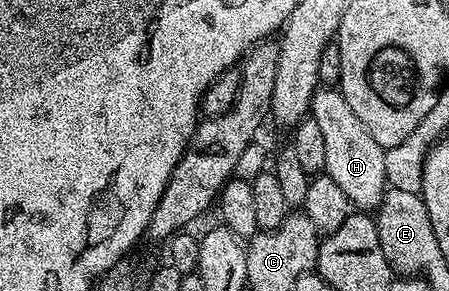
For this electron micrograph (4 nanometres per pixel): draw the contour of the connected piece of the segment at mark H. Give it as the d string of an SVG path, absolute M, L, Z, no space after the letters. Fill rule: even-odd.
M319 89L314 92L314 99L310 103L310 115L320 125L324 132L324 142L328 161L325 174L332 177L340 189L350 199L355 208L363 212L373 212L382 201L383 193L388 190L385 177L385 150L364 129L364 121L352 113L352 105L338 89Z

